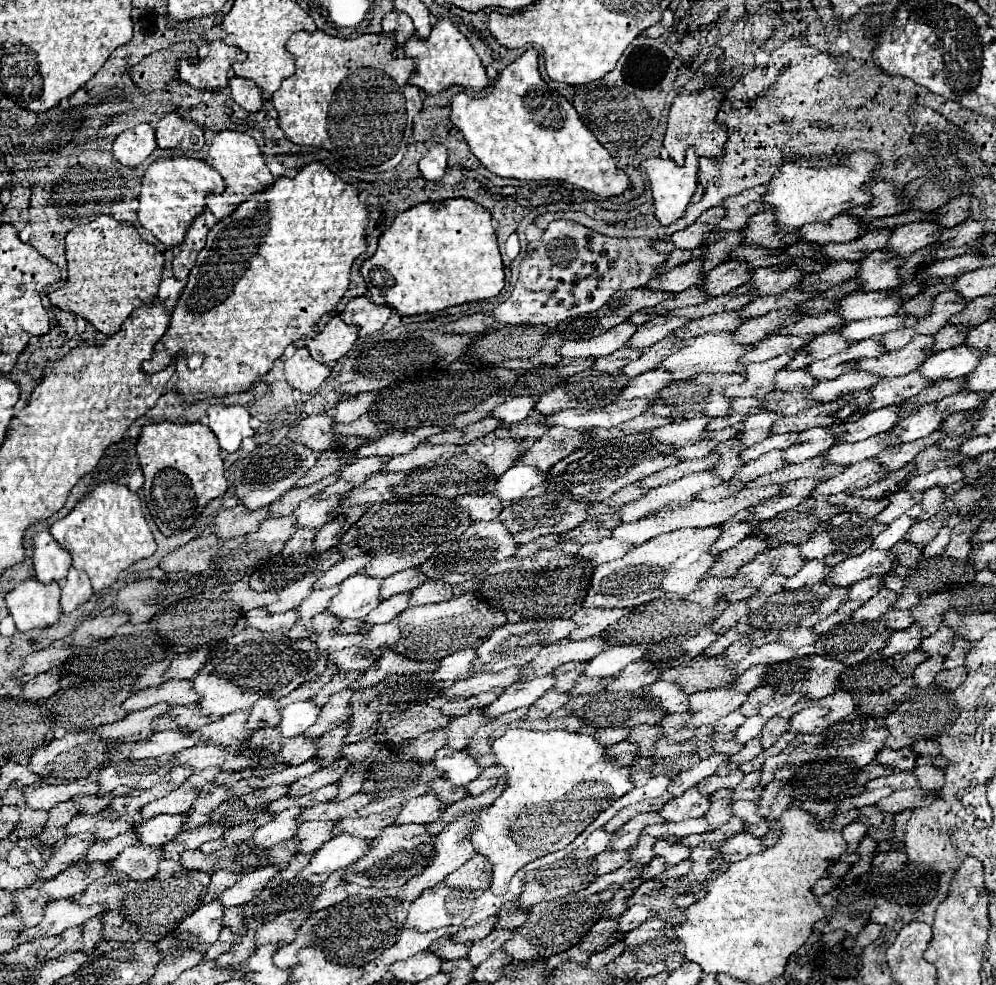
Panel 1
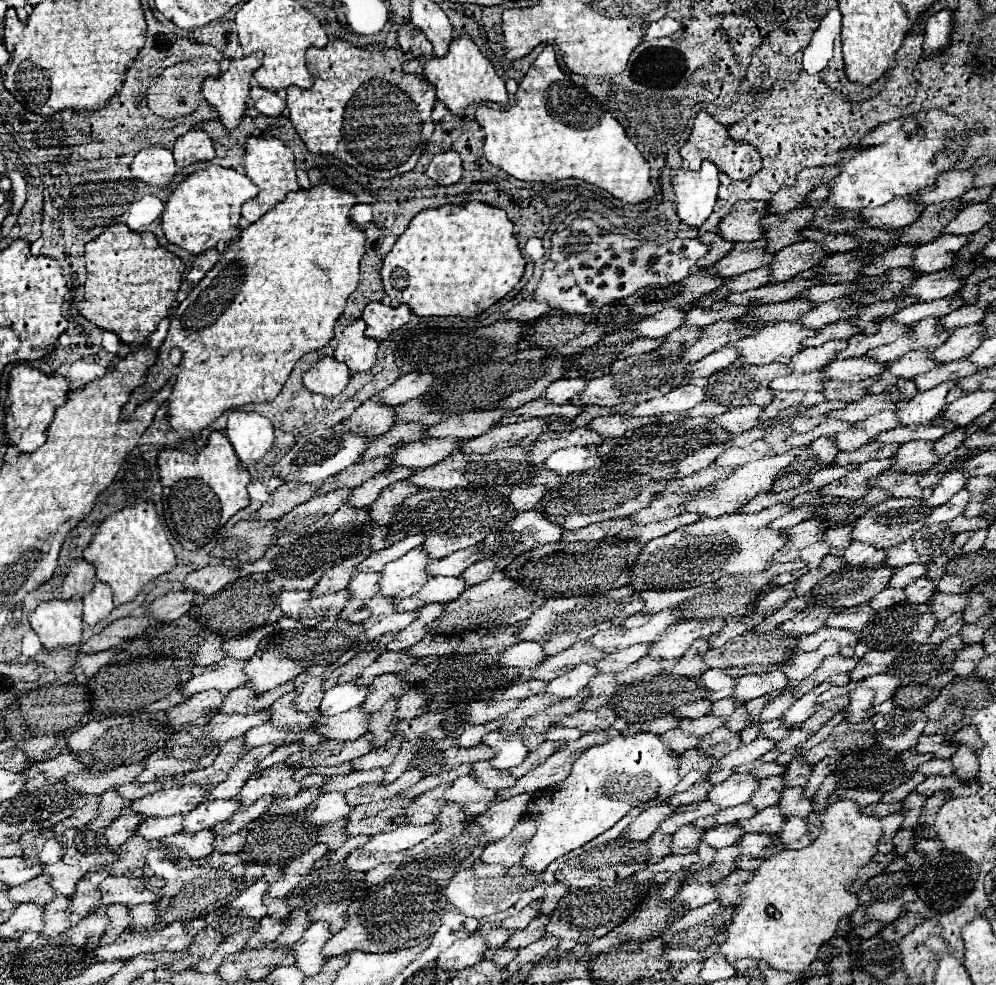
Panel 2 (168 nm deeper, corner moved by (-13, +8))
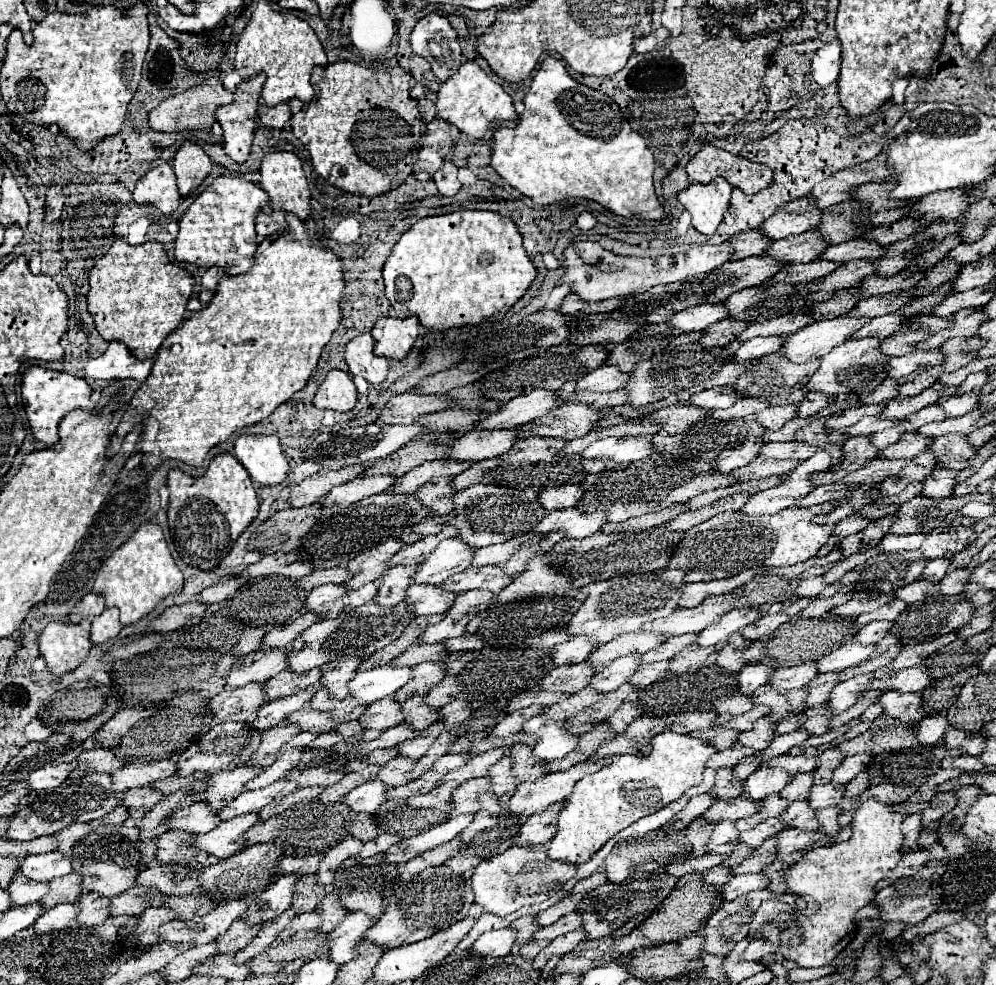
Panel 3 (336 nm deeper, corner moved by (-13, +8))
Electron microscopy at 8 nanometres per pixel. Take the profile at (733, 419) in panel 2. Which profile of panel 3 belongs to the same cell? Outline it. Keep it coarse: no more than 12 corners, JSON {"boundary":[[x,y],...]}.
{"boundary":[[776,405],[756,413],[756,421],[778,431],[798,417],[798,405]]}

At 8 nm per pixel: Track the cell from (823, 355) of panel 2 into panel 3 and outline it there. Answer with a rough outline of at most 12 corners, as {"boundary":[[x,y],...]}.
{"boundary":[[880,339],[820,359],[808,389],[870,395],[888,377]]}

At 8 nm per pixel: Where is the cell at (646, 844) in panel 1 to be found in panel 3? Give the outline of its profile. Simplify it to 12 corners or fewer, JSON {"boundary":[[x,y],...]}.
{"boundary":[[734,821],[712,829],[710,853],[728,855],[740,841]]}

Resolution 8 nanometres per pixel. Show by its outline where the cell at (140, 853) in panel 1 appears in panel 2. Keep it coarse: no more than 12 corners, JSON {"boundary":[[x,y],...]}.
{"boundary":[[210,831],[174,833],[160,843],[200,859],[214,851]]}

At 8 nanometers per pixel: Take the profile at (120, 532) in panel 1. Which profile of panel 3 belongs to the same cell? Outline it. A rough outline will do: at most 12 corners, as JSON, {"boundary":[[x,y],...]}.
{"boundary":[[160,525],[140,529],[100,567],[94,593],[122,625],[180,593]]}

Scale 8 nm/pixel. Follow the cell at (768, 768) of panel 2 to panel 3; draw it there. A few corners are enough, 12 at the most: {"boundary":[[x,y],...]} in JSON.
{"boundary":[[782,755],[768,761],[772,768],[792,775],[814,771],[818,757]]}

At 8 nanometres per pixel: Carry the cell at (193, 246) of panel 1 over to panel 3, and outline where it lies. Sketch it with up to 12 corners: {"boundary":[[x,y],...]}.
{"boundary":[[210,267],[202,273],[202,293],[204,307],[218,289],[222,269]]}

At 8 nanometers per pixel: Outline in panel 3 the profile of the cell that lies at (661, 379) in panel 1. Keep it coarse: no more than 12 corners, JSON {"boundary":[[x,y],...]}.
{"boundary":[[784,335],[750,339],[736,351],[736,361],[778,353]]}

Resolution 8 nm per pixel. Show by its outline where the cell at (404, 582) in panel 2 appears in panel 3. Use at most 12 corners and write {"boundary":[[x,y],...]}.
{"boundary":[[444,539],[418,565],[416,583],[444,583],[472,565],[476,547]]}

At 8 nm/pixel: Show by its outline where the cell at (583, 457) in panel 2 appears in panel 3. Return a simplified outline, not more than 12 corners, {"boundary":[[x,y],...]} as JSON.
{"boundary":[[652,435],[608,437],[584,459],[633,463],[654,453]]}

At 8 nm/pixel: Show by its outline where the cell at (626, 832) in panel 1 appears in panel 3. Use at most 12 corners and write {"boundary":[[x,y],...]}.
{"boundary":[[746,797],[716,801],[704,813],[708,823],[738,821],[758,813],[760,801]]}

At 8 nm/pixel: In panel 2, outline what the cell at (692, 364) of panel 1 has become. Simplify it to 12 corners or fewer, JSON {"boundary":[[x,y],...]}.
{"boundary":[[798,323],[758,327],[732,341],[740,361],[788,363],[802,339],[816,335]]}

